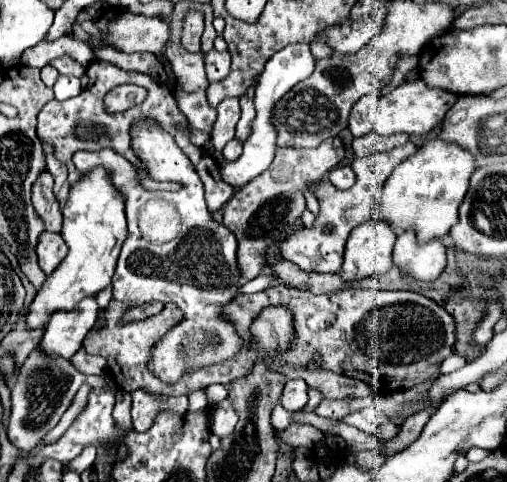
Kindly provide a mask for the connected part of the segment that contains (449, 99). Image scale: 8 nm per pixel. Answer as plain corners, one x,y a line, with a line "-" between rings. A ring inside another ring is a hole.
422,79
412,83
402,83
392,93
378,99
376,115
374,115
374,131
378,135
394,135
394,133
408,133
408,135
426,135
436,125
442,123
448,109
456,103
456,95
442,89
430,89

